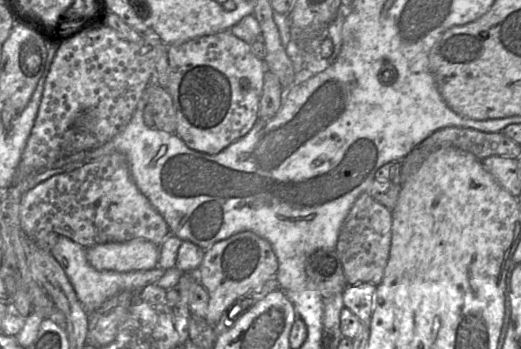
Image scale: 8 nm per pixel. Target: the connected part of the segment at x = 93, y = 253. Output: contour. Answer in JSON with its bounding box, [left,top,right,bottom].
[86,239,160,271]

